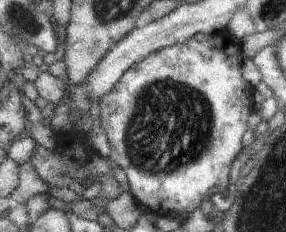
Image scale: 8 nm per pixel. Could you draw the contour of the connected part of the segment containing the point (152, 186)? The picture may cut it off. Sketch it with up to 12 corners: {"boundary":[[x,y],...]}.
{"boundary":[[227,29],[99,103],[142,212],[229,190],[255,89]]}

